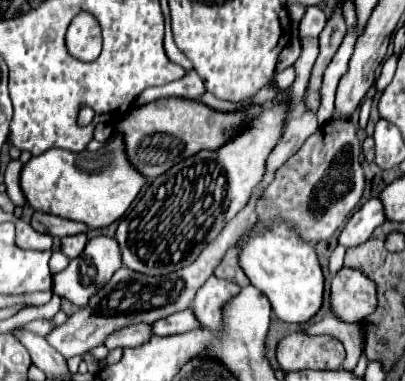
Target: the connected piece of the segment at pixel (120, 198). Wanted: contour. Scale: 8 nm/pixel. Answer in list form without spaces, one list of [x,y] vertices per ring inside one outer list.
[[[114,134],[98,152],[74,154],[52,148],[36,158],[30,158],[30,162],[22,168],[20,184],[28,204],[34,210],[78,220],[96,230],[122,218],[122,214],[140,194],[146,178],[138,170],[132,170],[132,164],[124,154],[122,134]]]

